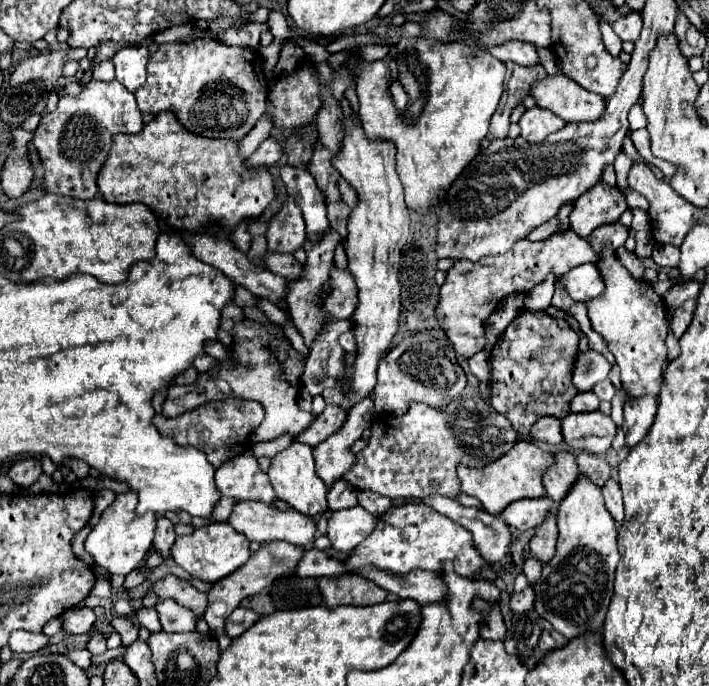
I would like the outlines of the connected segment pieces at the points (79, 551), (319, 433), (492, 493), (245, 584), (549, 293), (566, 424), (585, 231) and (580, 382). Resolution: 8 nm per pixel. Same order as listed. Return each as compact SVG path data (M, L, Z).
M92 526L82 528L82 530L80 530L80 534L76 534L76 536L74 536L74 540L72 540L72 542L74 542L74 546L72 546L72 548L74 548L74 552L76 552L76 556L78 556L80 560L84 560L88 566L94 566L92 556L84 550L84 540L86 540L86 536L90 534L90 530L92 530Z
M330 404L326 406L326 410L316 416L312 420L312 424L308 428L304 428L294 440L308 444L312 448L316 448L320 442L324 442L328 436L332 436L334 432L338 432L342 428L346 420L346 412L340 412L340 408L332 408Z
M520 440L512 446L512 450L508 454L502 456L502 460L496 460L482 470L458 468L458 478L462 482L462 492L478 498L484 504L486 512L498 516L514 500L544 498L546 490L542 484L542 476L552 464L554 464L554 456L550 452L540 450L534 442Z
M284 542L264 544L258 552L252 552L252 556L250 556L248 564L244 564L244 568L238 568L236 572L232 572L232 576L226 576L224 580L218 580L216 584L212 584L212 588L208 590L208 608L204 612L204 620L210 624L210 634L212 636L224 634L224 622L232 614L232 610L236 610L244 598L258 594L262 588L270 586L278 576L292 572L294 564L300 560L302 552L304 550L296 548L294 544L284 544Z
M550 274L545 280L544 284L534 286L526 294L522 310L546 310L550 306L550 300L552 300L554 294L555 276Z
M602 412L568 414L562 420L562 436L564 442L574 450L604 454L612 446L612 440L616 436L616 424L610 416L604 416Z
M598 182L574 202L570 228L578 236L588 238L594 228L616 222L626 208L628 204L622 192L604 182Z
M588 348L586 352L578 352L572 368L572 384L578 388L578 392L588 392L594 388L594 384L608 378L612 364L596 350Z

